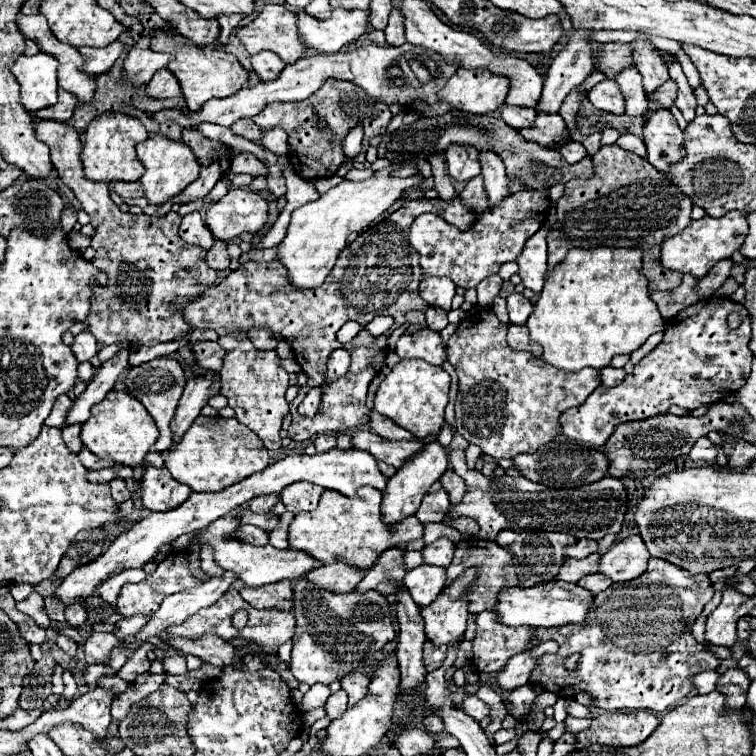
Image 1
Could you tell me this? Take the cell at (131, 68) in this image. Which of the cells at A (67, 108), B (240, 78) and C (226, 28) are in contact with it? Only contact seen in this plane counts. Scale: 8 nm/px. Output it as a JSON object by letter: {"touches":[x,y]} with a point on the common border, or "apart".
{"A":"apart","B":{"touches":[164,53]},"C":"apart"}

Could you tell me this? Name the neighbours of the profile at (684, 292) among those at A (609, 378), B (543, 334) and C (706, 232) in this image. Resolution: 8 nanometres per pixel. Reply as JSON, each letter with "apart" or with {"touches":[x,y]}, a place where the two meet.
{"A":"apart","B":{"touches":[657,307]},"C":{"touches":[691,274]}}

